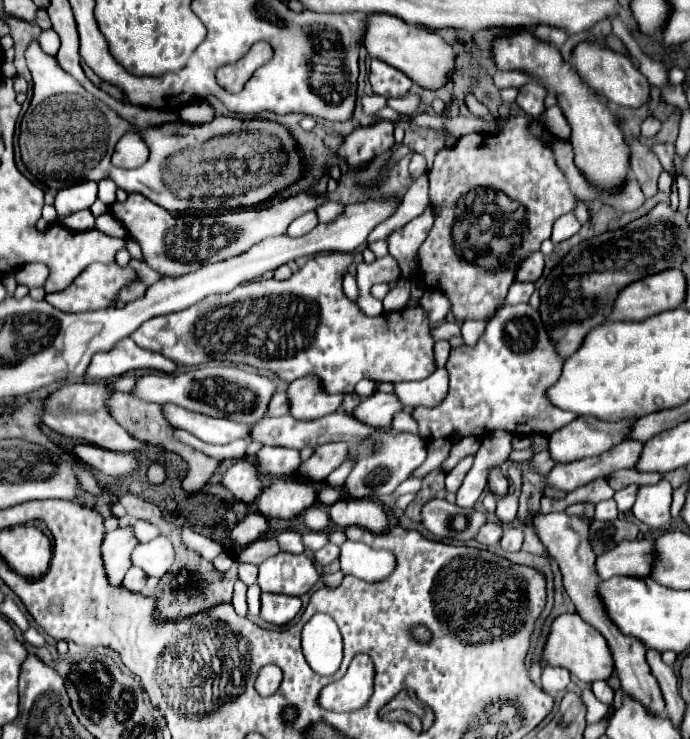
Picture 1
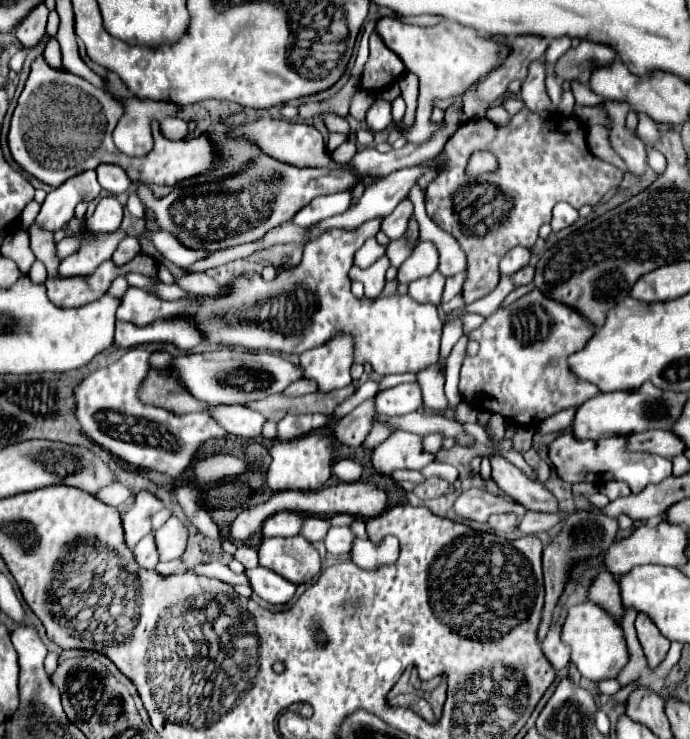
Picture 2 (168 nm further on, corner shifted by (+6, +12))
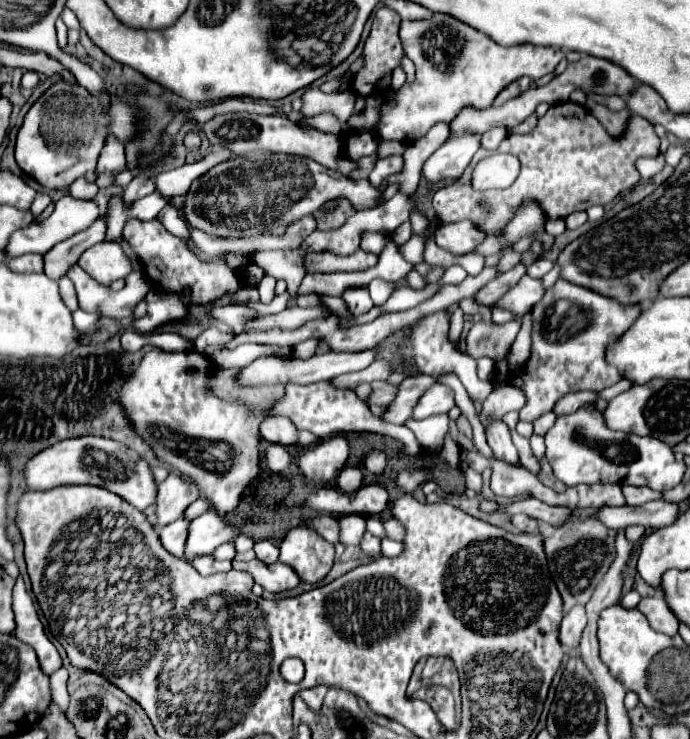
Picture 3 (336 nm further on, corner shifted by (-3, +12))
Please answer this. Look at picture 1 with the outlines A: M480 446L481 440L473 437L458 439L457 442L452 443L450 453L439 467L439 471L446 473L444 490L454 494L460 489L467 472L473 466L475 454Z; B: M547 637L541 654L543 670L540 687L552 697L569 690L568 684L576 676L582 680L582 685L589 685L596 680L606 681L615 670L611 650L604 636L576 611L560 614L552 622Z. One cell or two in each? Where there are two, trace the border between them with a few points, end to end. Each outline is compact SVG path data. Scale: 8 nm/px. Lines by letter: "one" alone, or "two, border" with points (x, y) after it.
A: two, border (474, 455), (466, 455), (446, 474)
B: two, border (543, 665), (563, 667), (572, 678)

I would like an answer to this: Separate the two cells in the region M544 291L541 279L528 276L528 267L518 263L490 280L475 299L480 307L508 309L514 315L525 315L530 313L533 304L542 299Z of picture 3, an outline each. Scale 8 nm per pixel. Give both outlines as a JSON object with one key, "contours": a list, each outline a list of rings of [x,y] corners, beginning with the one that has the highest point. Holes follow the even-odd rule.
{"contours":[[[[518,263],[509,271],[504,272],[504,274],[498,274],[496,278],[490,280],[486,286],[479,290],[479,293],[477,293],[475,297],[476,303],[478,303],[480,307],[490,307],[498,298],[504,296],[511,287],[514,287],[516,282],[518,282],[525,273],[528,273],[528,267],[525,267],[523,263]]],[[[525,273],[514,287],[490,305],[490,309],[508,309],[514,315],[525,315],[530,313],[533,304],[542,299],[544,291],[541,279],[531,278],[528,273]]]]}

